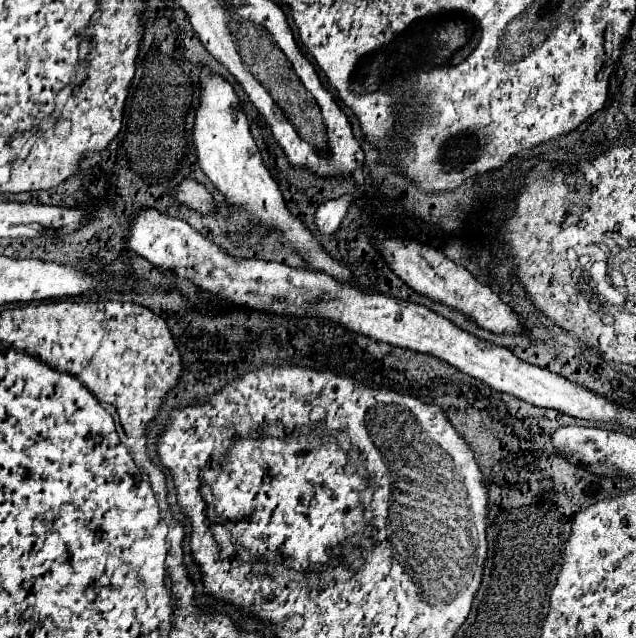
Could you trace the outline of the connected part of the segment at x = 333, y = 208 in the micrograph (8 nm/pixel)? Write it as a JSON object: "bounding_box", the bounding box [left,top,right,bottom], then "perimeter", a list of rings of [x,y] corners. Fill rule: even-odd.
{"bounding_box":[315,198,347,234],"perimeter":[[[345,198],[331,200],[331,202],[325,202],[317,208],[315,222],[317,222],[317,226],[323,234],[333,234],[333,232],[337,232],[337,228],[339,228],[345,214],[347,214]]]}

